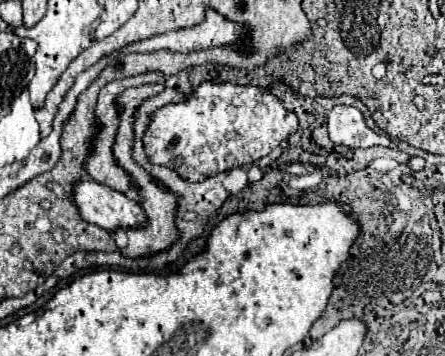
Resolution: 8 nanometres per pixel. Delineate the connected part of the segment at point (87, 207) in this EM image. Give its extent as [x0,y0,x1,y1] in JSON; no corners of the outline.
[74,178,146,232]

